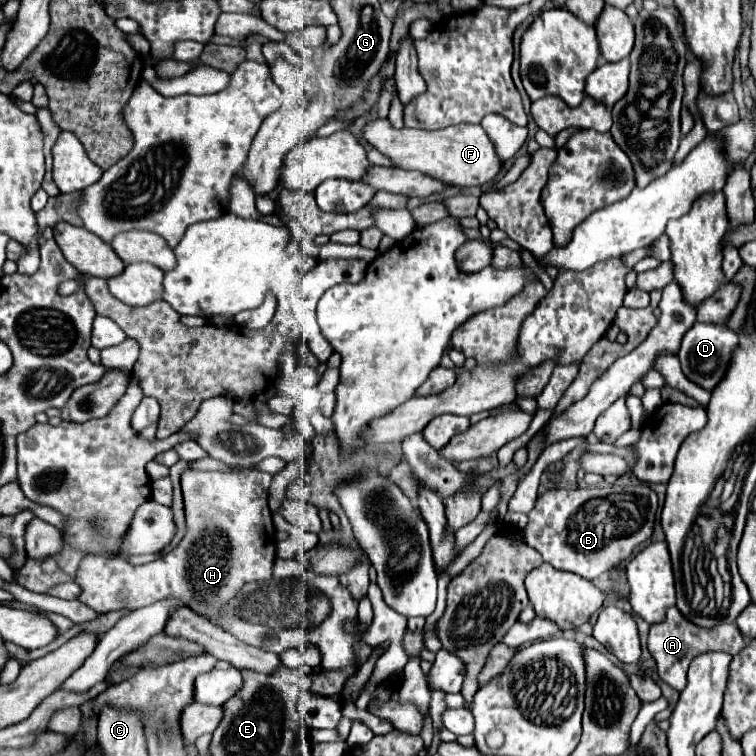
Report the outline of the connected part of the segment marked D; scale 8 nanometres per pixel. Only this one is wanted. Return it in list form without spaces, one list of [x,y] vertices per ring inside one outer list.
[[[695,322],[691,326],[691,330],[683,336],[683,342],[681,342],[681,368],[683,368],[683,374],[691,382],[699,384],[701,388],[713,390],[713,386],[717,386],[719,380],[723,378],[723,374],[727,370],[731,350],[737,346],[737,342],[739,342],[737,332],[729,330],[727,326]]]

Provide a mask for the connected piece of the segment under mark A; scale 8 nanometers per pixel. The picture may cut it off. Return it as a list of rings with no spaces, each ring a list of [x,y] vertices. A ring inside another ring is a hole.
[[[671,606],[671,610],[667,610],[667,620],[661,622],[659,626],[651,626],[649,632],[649,652],[657,662],[657,672],[659,678],[663,682],[667,682],[669,686],[673,686],[675,690],[683,690],[683,686],[687,684],[687,670],[691,660],[697,654],[715,650],[715,652],[727,652],[727,654],[739,654],[739,650],[745,648],[745,638],[741,636],[739,628],[735,624],[719,624],[711,630],[703,630],[699,626],[695,626],[691,620],[687,620],[675,606]]]

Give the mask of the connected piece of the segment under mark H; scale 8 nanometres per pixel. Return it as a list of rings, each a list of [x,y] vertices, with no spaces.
[[[259,468],[229,472],[185,470],[181,474],[181,492],[187,532],[179,546],[143,566],[131,566],[125,558],[87,556],[75,576],[81,586],[79,602],[95,612],[109,612],[119,608],[135,610],[157,600],[179,598],[195,614],[219,626],[221,608],[245,584],[273,578],[277,538],[267,504],[271,478],[269,472]]]

